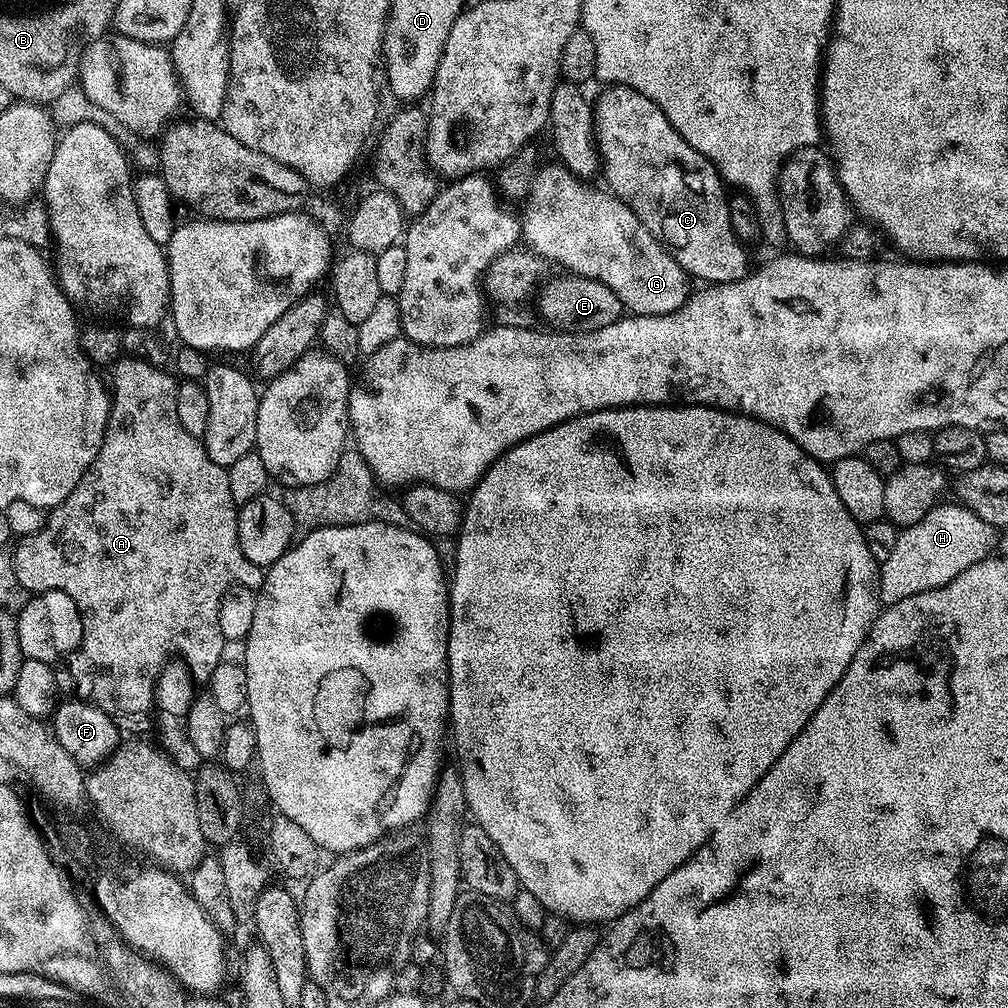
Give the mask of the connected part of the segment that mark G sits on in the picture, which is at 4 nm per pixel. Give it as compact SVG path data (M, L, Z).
M559 162L545 163L536 173L536 178L529 191L522 215L522 240L531 251L543 256L549 262L560 262L571 275L585 276L610 286L618 294L625 309L634 316L661 316L678 310L688 301L690 289L689 277L678 266L671 251L661 244L642 222L611 192L591 188L591 183L575 176L569 168Z

